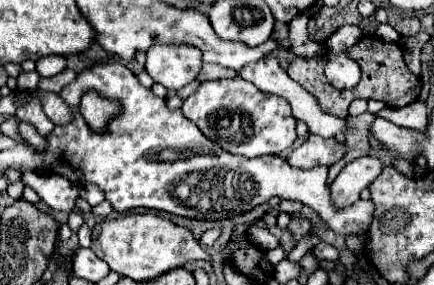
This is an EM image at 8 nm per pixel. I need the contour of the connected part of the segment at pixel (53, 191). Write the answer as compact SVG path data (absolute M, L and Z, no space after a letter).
M24 171L24 185L32 187L40 199L54 211L72 211L78 199L78 189L68 179L48 171Z

